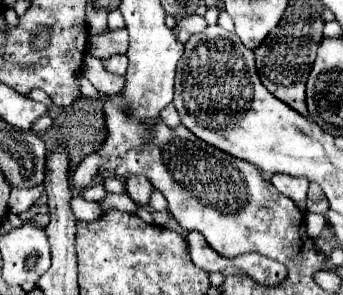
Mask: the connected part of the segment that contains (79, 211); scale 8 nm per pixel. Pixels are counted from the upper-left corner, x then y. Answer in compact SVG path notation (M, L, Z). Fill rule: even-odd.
M74 196L72 198L72 212L76 214L78 220L88 220L88 222L94 222L98 216L100 216L100 206L98 202L84 202L80 196Z

